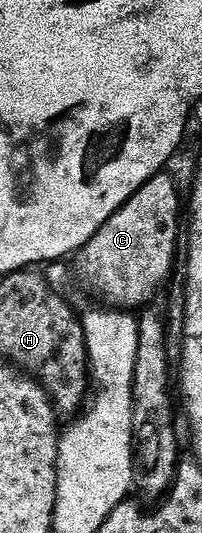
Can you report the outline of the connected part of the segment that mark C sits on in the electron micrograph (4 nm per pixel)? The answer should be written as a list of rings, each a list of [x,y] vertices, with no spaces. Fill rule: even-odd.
[[[159,173],[148,177],[96,233],[79,247],[76,252],[78,258],[78,275],[86,282],[86,287],[107,308],[110,309],[142,309],[146,303],[166,283],[170,275],[170,266],[174,263],[174,242],[178,239],[178,187],[174,179],[167,173]]]

